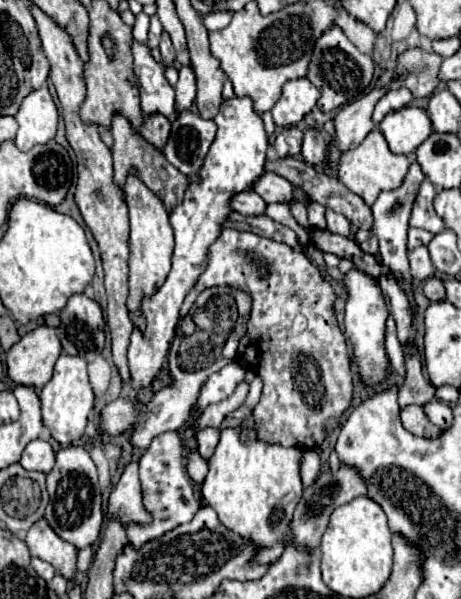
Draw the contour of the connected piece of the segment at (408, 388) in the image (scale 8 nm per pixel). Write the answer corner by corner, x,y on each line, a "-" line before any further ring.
419,355
405,359
407,365
407,379
403,383
403,387
399,389
399,407
407,407
407,405
423,405
427,401
431,401
435,397
435,387
423,377
421,373
421,361

